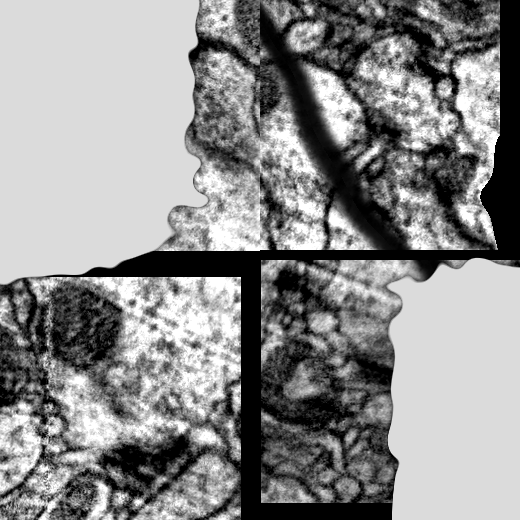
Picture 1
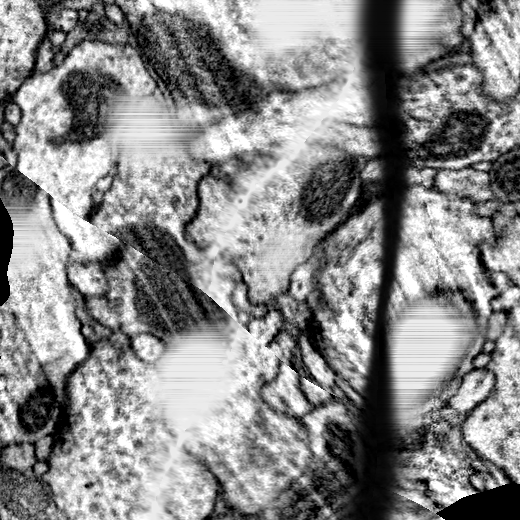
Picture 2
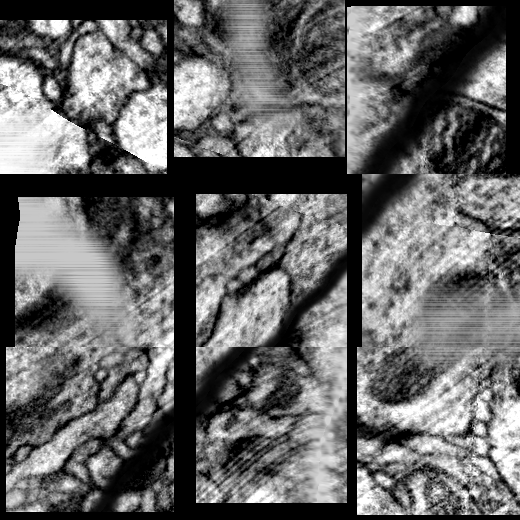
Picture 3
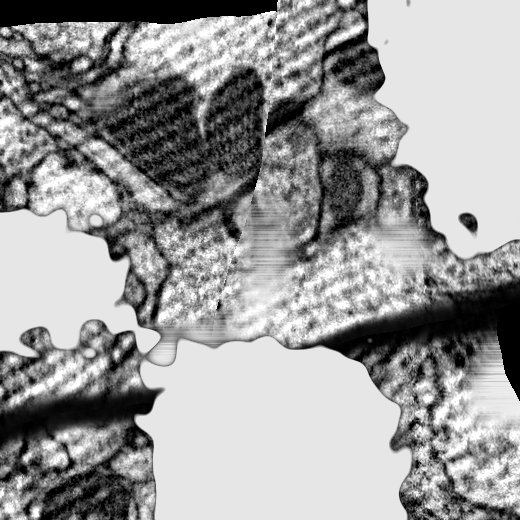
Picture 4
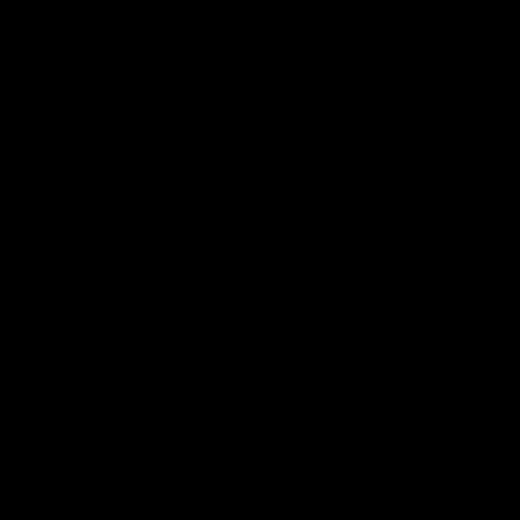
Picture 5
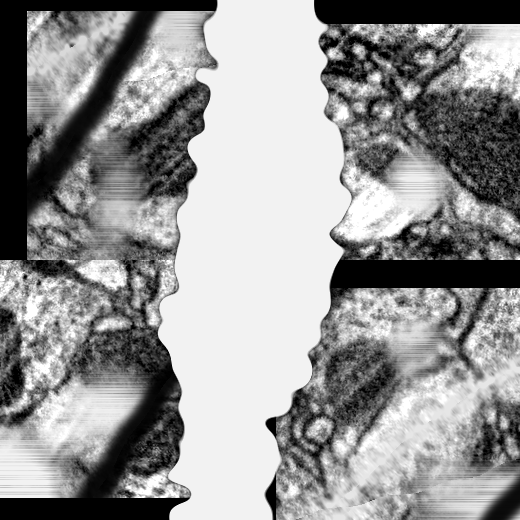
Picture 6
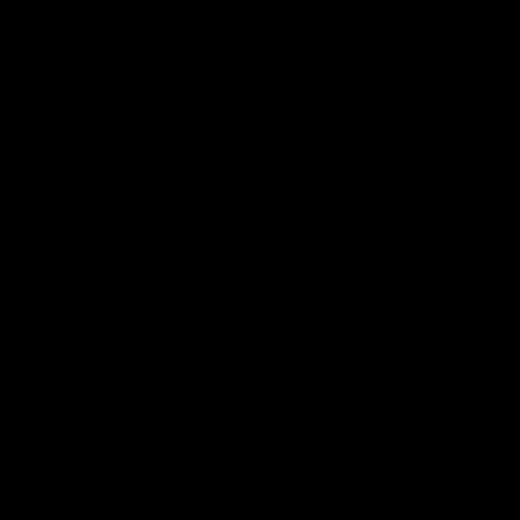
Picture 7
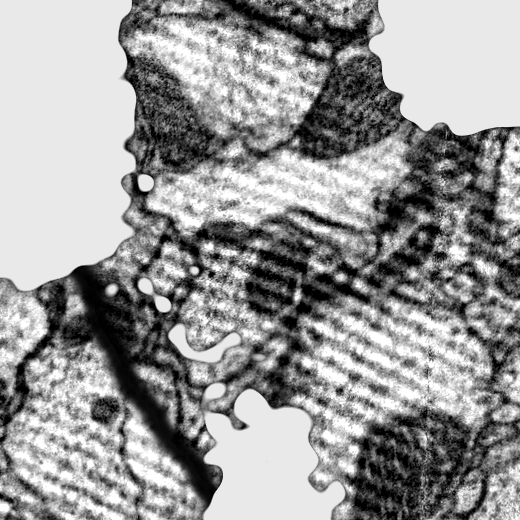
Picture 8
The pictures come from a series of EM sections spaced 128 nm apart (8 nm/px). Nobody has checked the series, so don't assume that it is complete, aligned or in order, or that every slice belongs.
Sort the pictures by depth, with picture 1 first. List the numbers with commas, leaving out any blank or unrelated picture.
1, 3, 4, 6, 2, 8

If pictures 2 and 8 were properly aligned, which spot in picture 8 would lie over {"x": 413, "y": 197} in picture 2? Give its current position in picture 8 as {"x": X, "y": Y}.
{"x": 423, "y": 298}

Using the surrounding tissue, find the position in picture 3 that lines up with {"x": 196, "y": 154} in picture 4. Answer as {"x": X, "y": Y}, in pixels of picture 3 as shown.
{"x": 290, "y": 67}

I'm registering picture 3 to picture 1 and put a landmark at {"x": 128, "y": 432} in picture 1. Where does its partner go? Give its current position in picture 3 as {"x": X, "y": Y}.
{"x": 393, "y": 400}

